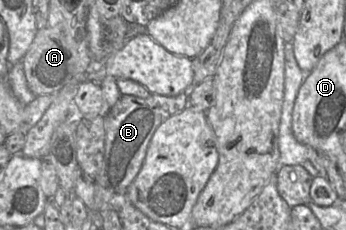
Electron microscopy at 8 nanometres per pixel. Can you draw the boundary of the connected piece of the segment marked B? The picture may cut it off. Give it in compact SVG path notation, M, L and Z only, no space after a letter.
M188 91L177 96L150 94L146 98L122 95L109 109L104 120L104 159L100 174L95 180L95 195L92 209L100 212L115 194L126 193L127 188L138 175L149 142L157 127L170 116L189 106Z

